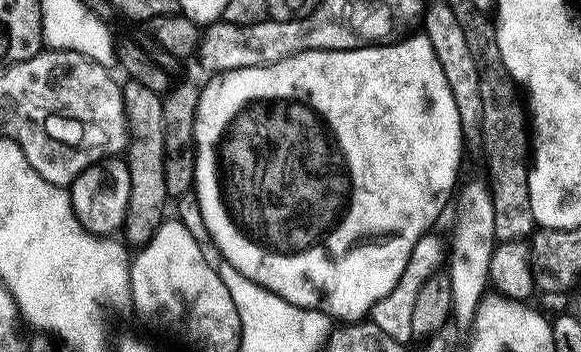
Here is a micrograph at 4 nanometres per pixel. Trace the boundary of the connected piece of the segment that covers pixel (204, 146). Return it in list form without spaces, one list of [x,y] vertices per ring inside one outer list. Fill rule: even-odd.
[[[411,34],[396,44],[379,44],[369,48],[357,48],[347,52],[301,52],[295,56],[284,58],[275,64],[265,64],[259,68],[241,68],[215,75],[207,82],[206,88],[201,89],[198,98],[198,109],[196,110],[196,120],[194,122],[194,187],[193,195],[198,195],[198,212],[202,215],[202,220],[206,223],[206,232],[214,239],[214,244],[218,247],[221,259],[227,264],[231,264],[240,274],[244,274],[252,282],[264,286],[269,292],[292,302],[301,308],[316,308],[320,312],[338,322],[358,322],[369,317],[370,311],[374,309],[374,304],[390,293],[396,286],[400,274],[404,274],[404,266],[408,266],[408,258],[416,246],[416,242],[421,236],[427,235],[428,230],[438,220],[438,215],[446,208],[446,199],[453,197],[456,192],[458,180],[458,167],[464,162],[464,152],[454,152],[454,148],[464,148],[464,137],[460,126],[460,114],[454,111],[454,99],[452,90],[446,88],[444,70],[440,70],[440,62],[432,50],[430,40],[424,34]]]

